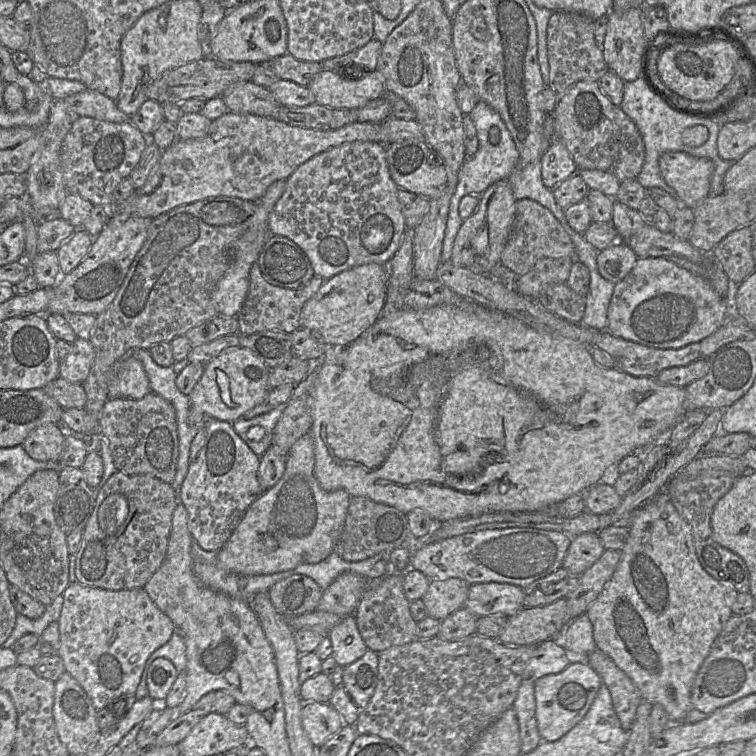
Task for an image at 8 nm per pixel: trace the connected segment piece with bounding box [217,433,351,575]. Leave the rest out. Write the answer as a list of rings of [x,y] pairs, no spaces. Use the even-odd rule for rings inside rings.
[[[306,433],[290,448],[281,479],[249,506],[227,542],[217,551],[219,568],[241,575],[274,574],[294,569],[301,564],[318,563],[336,550],[351,496],[343,489],[324,490],[315,477],[314,465],[314,442],[311,434]]]

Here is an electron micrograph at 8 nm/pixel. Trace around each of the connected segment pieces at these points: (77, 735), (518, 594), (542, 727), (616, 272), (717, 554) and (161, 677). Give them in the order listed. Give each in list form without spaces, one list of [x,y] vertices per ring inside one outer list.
[[[66,671],[55,681],[53,719],[60,741],[70,755],[90,750],[98,740],[100,729],[96,720],[96,709],[79,683]]]
[[[475,583],[469,587],[464,607],[478,617],[511,617],[524,608],[526,590],[509,583]]]
[[[576,659],[562,672],[549,674],[534,682],[536,719],[543,741],[554,742],[575,727],[587,714],[593,703],[602,680],[583,659]]]
[[[618,240],[598,253],[598,272],[605,280],[616,285],[631,272],[637,259],[634,251]]]
[[[709,471],[693,479],[680,479],[676,473],[665,488],[676,510],[691,527],[696,555],[704,570],[714,579],[731,585],[738,593],[749,593],[749,572],[745,562],[736,553],[718,544],[711,529],[714,506],[738,478],[728,471]]]
[[[155,659],[147,671],[148,695],[156,703],[162,704],[177,676],[178,672],[170,660]]]

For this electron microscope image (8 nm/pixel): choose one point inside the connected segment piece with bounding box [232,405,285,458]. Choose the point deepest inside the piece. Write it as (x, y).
(257, 433)

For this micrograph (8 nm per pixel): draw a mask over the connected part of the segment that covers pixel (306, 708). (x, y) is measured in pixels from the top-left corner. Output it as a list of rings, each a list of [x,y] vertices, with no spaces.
[[[304,702],[301,722],[316,748],[345,725],[340,714],[329,703],[323,702]]]

